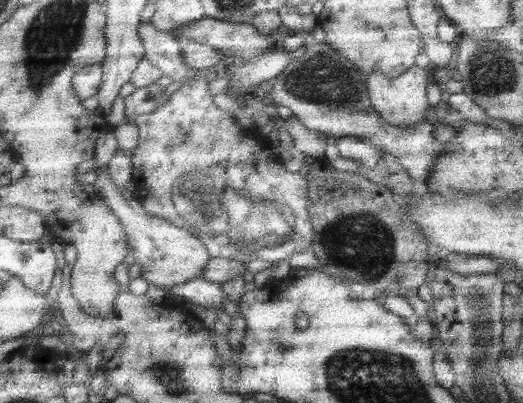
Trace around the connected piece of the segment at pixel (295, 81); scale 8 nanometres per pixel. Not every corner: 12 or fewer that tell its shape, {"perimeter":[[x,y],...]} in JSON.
{"perimeter":[[304,34],[305,55],[268,102],[311,131],[394,156],[427,191],[445,142],[433,120],[396,128],[371,106],[367,75]]}

